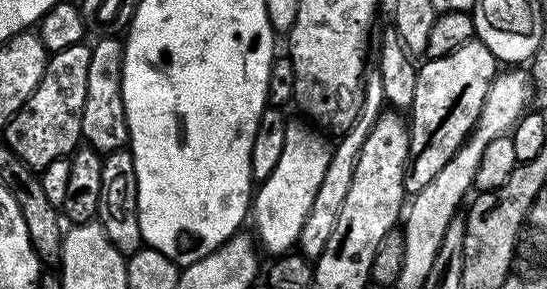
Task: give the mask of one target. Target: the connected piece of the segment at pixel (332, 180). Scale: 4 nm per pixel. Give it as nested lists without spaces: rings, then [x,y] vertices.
[[[376,71],[369,72],[363,82],[361,115],[349,132],[339,138],[340,143],[338,145],[335,144],[328,163],[328,172],[324,174],[324,180],[320,183],[320,189],[313,200],[312,210],[309,211],[305,225],[301,229],[298,249],[299,251],[301,249],[303,255],[308,257],[310,261],[318,259],[323,253],[328,239],[331,237],[335,223],[338,221],[339,209],[343,206],[344,196],[348,193],[355,161],[359,157],[360,150],[363,149],[364,141],[369,131],[375,125],[380,113],[383,112],[385,103],[381,77]]]

